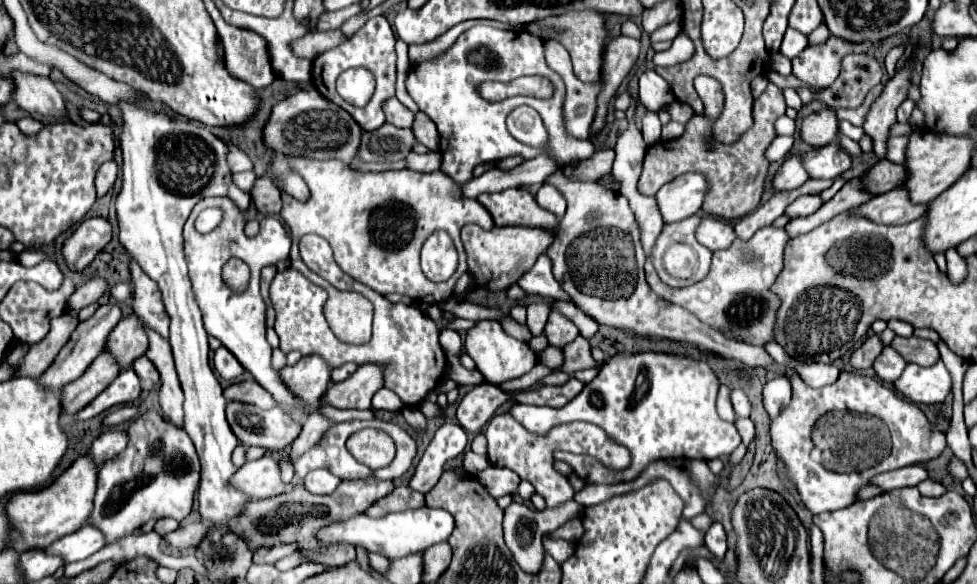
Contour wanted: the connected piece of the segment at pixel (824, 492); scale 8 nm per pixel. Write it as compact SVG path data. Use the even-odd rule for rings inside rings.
M844 372L840 374L840 380L836 380L832 386L826 386L826 388L820 388L820 390L812 390L808 388L798 376L792 378L792 402L790 406L776 418L772 420L770 424L770 434L772 434L772 446L778 454L778 458L784 462L786 466L786 478L790 482L796 484L798 492L800 492L800 498L802 502L806 504L806 508L812 512L812 514L820 514L820 512L828 512L828 510L840 510L844 506L850 506L854 500L856 500L856 492L868 484L868 480L876 474L876 472L886 472L886 470L896 470L896 468L902 468L902 466L910 466L910 464L922 464L922 462L928 462L928 460L934 460L942 454L942 450L946 448L946 436L940 434L940 432L930 432L928 430L928 418L924 416L922 410L918 410L914 404L910 402L904 402L894 390L890 390L890 386L874 380L874 378L866 378L866 376L860 376L856 372ZM832 410L852 410L852 412L862 412L862 414L870 414L870 416L880 416L888 428L890 428L890 434L892 434L892 456L884 458L882 462L878 462L876 466L864 466L864 462L856 462L856 464L850 464L848 468L852 466L858 466L858 468L852 468L852 472L846 472L844 476L838 476L840 472L832 472L828 468L824 468L820 462L816 462L812 458L812 450L816 448L814 442L812 442L812 430L818 422L818 418L822 414L828 414Z

